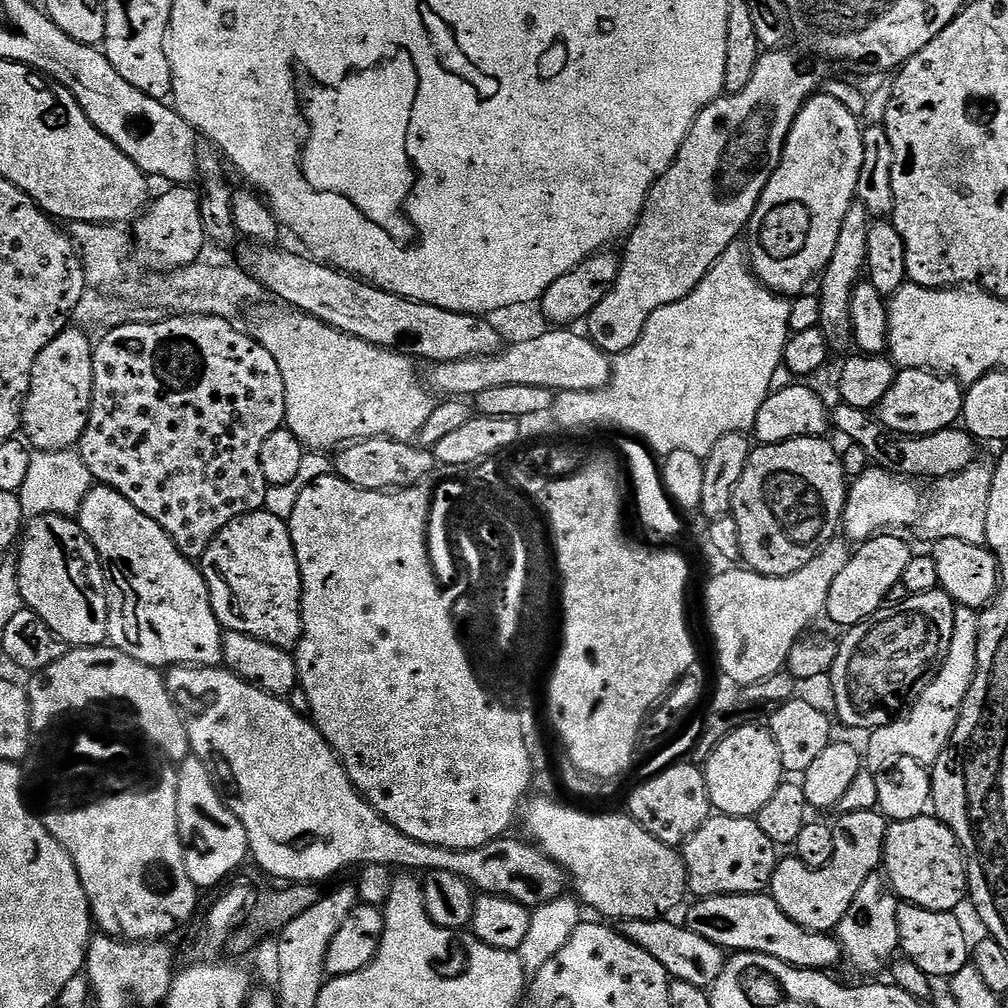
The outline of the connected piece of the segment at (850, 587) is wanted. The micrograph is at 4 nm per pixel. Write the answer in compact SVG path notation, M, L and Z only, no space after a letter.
M877 534L870 540L865 540L859 545L860 548L851 553L846 562L846 567L842 569L842 574L834 578L834 586L830 586L828 591L828 607L826 616L829 616L836 624L841 624L841 629L847 630L863 620L870 619L880 608L885 607L886 594L896 584L901 583L906 574L906 562L914 555L913 549L908 549L908 544L900 534Z

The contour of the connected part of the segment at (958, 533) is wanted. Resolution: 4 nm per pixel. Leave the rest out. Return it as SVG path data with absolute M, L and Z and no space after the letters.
M977 462L960 471L958 475L939 477L926 507L913 525L915 536L926 544L933 544L942 538L957 538L970 545L985 545L986 517L989 509L990 488L993 485L992 468Z

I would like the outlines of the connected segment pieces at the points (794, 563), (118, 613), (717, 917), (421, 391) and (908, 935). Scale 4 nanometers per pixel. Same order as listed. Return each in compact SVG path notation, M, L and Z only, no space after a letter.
M799 436L780 444L760 444L748 455L730 515L738 522L742 560L751 571L789 576L837 539L850 484L841 453L828 442L819 436Z
M93 486L81 504L78 523L99 554L101 564L116 571L113 576L111 573L110 584L115 591L116 588L120 591L120 600L112 598L108 601L108 640L111 647L122 650L130 658L138 658L138 662L161 670L173 666L215 668L223 665L224 632L212 609L210 590L204 575L193 561L183 556L178 546L174 546L170 534L166 534L166 530L162 530L154 518L146 518L138 506L122 498L122 494L113 488Z
M752 893L749 896L710 896L695 901L696 905L688 912L686 926L694 930L694 934L702 934L710 942L725 950L737 952L752 952L766 954L768 957L778 958L788 965L800 969L814 969L829 971L838 962L841 963L842 953L839 941L829 933L806 931L798 926L790 917L781 911L776 902L767 893Z
M261 302L248 309L247 327L251 336L274 354L274 362L278 362L278 370L282 370L282 382L286 382L286 427L303 444L312 450L336 450L349 442L368 440L372 436L388 436L405 442L419 437L422 422L430 418L437 401L422 376L412 369L413 357L405 356L403 352L389 352L339 332L305 312L268 303Z
M900 904L898 910L899 951L930 978L951 978L970 962L970 940L956 912L935 912L913 904Z

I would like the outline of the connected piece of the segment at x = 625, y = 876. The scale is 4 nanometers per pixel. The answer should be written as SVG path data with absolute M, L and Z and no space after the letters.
M534 796L522 808L525 830L533 836L529 837L536 847L545 852L559 868L564 869L571 887L572 884L576 887L575 895L579 903L585 909L593 908L600 915L597 917L608 922L659 920L672 914L683 902L684 896L689 895L683 855L673 845L658 842L658 838L654 838L641 824L636 823L631 815L595 816L592 812L567 808L564 804L551 804L544 796Z

